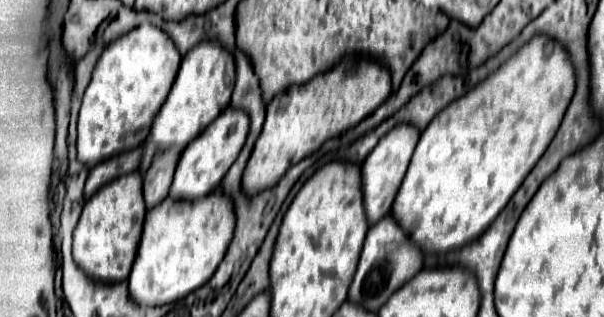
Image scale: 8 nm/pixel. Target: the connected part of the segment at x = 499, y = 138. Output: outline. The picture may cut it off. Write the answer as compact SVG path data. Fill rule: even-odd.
M535 35L507 63L495 69L487 79L475 85L467 95L449 103L421 133L407 175L401 183L391 215L397 219L409 239L413 239L425 255L459 249L479 237L501 213L523 179L535 167L555 137L565 109L575 93L575 73L567 51L547 35Z

